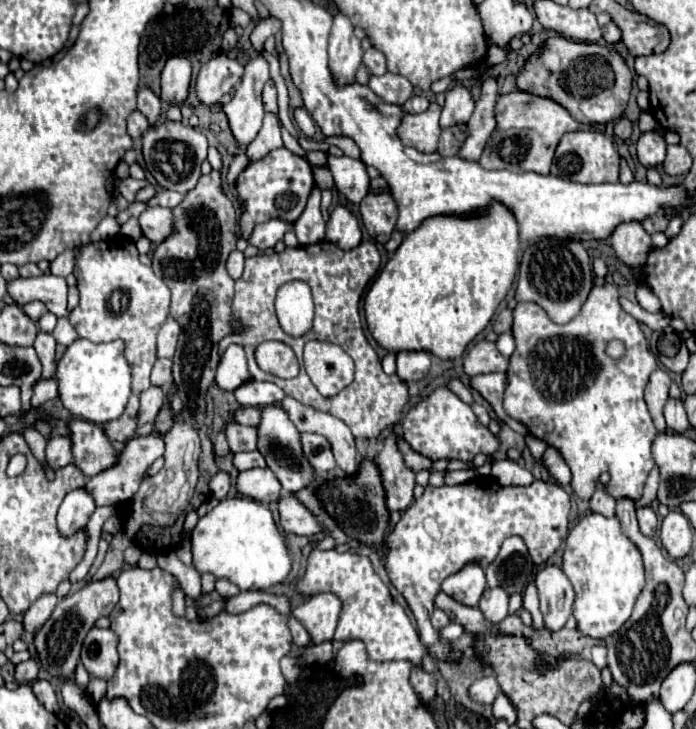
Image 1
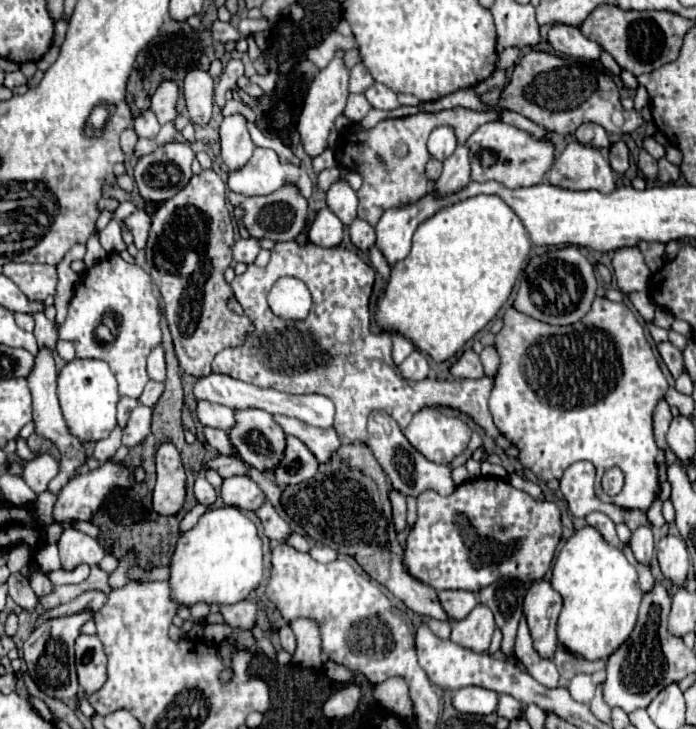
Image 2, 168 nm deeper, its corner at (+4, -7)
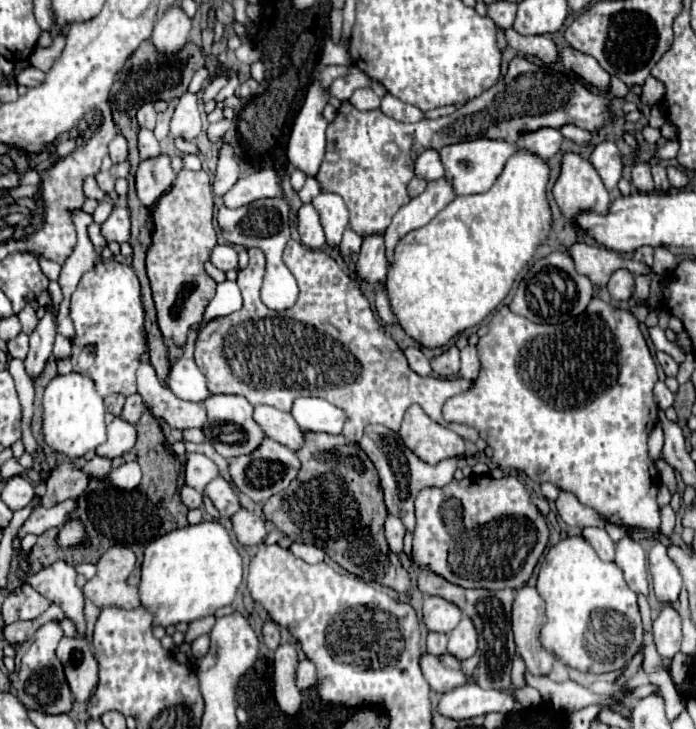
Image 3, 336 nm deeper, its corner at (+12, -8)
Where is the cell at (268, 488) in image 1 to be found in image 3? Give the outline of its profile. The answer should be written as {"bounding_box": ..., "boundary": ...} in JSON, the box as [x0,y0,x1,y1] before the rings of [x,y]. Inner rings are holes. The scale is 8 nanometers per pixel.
{"bounding_box":[204,477,240,517],"boundary":[[[216,477],[212,483],[208,483],[204,493],[212,499],[214,507],[220,511],[222,517],[232,517],[240,509],[236,489],[222,477]]]}

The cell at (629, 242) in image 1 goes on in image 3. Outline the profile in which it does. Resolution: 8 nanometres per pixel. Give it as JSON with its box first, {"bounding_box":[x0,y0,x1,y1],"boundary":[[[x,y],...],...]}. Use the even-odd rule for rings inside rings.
{"bounding_box":[608,269,634,301],"boundary":[[[618,269],[608,281],[608,291],[616,301],[628,301],[634,293],[634,275],[628,269]]]}

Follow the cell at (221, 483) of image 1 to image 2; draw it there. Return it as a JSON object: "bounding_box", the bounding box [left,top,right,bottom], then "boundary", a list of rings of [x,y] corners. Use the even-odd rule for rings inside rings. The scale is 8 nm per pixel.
{"bounding_box":[194,472,216,506],"boundary":[[[200,472],[198,478],[196,478],[194,496],[196,496],[196,500],[198,500],[200,504],[204,504],[204,506],[210,506],[210,504],[216,502],[216,490],[208,484],[208,480],[204,478],[204,472]]]}

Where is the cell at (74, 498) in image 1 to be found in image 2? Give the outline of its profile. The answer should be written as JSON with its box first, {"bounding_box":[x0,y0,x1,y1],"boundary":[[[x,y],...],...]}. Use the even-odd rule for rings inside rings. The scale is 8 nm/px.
{"bounding_box":[58,522,104,572],"boundary":[[[72,522],[70,524],[62,524],[64,534],[58,540],[58,550],[60,550],[60,562],[62,568],[66,572],[72,572],[76,566],[80,564],[88,564],[94,566],[104,558],[104,548],[90,536],[72,530]]]}

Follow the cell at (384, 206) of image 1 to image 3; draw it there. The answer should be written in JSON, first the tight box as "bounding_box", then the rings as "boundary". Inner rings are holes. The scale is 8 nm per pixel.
{"bounding_box":[338,229,362,255],"boundary":[[[346,229],[338,247],[340,247],[340,253],[342,255],[352,255],[352,253],[358,253],[360,251],[360,243],[362,243],[362,237],[356,231]]]}

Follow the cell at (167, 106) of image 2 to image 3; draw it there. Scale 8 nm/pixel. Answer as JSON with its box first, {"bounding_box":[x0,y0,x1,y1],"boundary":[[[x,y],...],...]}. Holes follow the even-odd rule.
{"bounding_box":[138,103,156,129],"boundary":[[[144,103],[140,109],[138,109],[138,125],[140,127],[148,127],[148,129],[154,129],[154,123],[156,123],[156,109],[154,109],[154,103]]]}

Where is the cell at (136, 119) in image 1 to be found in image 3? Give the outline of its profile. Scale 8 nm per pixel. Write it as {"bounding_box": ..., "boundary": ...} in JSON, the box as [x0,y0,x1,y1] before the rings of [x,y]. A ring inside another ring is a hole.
{"bounding_box":[110,133,128,163],"boundary":[[[118,133],[118,135],[116,135],[116,139],[110,143],[110,159],[112,159],[114,163],[120,163],[120,161],[124,161],[126,157],[128,157],[126,139],[124,139],[124,135],[122,135],[122,133]]]}

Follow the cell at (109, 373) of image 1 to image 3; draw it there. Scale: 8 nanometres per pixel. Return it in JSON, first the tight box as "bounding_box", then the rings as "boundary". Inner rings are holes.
{"bounding_box":[44,371,104,459],"boundary":[[[76,371],[68,375],[56,375],[44,391],[44,441],[58,453],[68,455],[68,459],[78,459],[86,455],[90,449],[96,449],[104,443],[104,415],[104,399],[96,391],[96,385],[90,377]]]}

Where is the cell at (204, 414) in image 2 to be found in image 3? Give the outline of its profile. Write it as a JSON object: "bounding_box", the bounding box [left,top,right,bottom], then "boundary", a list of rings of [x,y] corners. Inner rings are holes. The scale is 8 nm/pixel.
{"bounding_box":[138,363,208,429],"boundary":[[[140,363],[138,367],[138,393],[142,395],[144,405],[174,429],[204,427],[208,421],[206,407],[202,403],[182,401],[170,389],[160,385],[150,363]]]}

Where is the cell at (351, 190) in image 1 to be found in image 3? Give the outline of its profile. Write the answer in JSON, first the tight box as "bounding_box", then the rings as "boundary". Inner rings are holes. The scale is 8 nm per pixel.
{"bounding_box":[312,193,348,247],"boundary":[[[320,193],[312,201],[312,205],[320,211],[320,219],[324,223],[324,233],[326,233],[326,243],[332,247],[338,245],[344,229],[348,227],[346,203],[336,193]]]}

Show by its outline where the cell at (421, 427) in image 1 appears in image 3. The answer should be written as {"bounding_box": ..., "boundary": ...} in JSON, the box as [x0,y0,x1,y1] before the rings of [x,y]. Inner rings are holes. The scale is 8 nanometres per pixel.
{"bounding_box":[400,405,464,465],"boundary":[[[412,405],[406,411],[400,437],[412,453],[430,465],[464,453],[464,439],[452,429],[432,421],[418,405]]]}

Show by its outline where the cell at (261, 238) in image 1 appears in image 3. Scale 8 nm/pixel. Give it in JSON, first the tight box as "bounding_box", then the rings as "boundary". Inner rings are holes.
{"bounding_box":[210,245,238,271],"boundary":[[[216,245],[212,255],[210,255],[210,261],[222,269],[222,271],[228,271],[228,269],[236,269],[238,267],[238,253],[232,245]]]}

